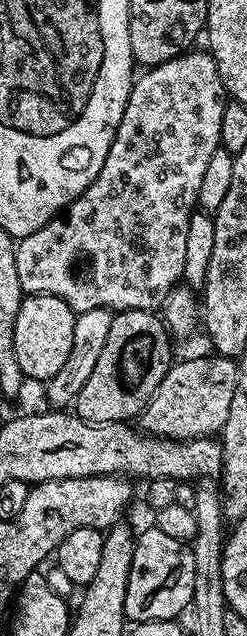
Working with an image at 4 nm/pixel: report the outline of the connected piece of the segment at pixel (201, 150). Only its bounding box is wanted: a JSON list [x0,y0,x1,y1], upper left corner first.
[16,51,229,314]

